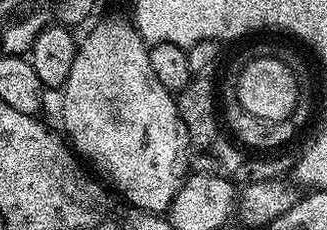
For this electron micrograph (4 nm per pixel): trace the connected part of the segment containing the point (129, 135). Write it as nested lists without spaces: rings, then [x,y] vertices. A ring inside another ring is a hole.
[[[128,19],[101,20],[90,30],[89,33],[86,34],[85,40],[83,36],[77,53],[75,54],[75,66],[71,66],[71,74],[67,78],[67,82],[65,83],[65,87],[60,93],[60,96],[61,120],[65,123],[63,132],[67,137],[68,143],[72,145],[72,147],[76,149],[86,161],[89,159],[90,162],[102,172],[100,175],[112,185],[115,189],[116,195],[120,197],[120,199],[135,205],[135,207],[144,212],[155,212],[158,214],[168,213],[171,202],[175,198],[175,194],[178,190],[181,189],[183,183],[183,176],[180,176],[180,174],[177,173],[177,159],[181,156],[181,142],[183,146],[183,127],[180,114],[177,112],[177,101],[174,93],[167,91],[165,87],[159,83],[159,78],[155,78],[155,74],[151,74],[149,48]]]

